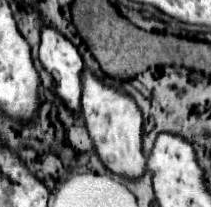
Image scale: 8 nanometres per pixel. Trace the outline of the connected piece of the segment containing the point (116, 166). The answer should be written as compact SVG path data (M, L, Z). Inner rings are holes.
M84 70L82 76L84 92L82 92L82 116L86 120L88 134L96 148L98 158L102 164L126 178L126 180L140 180L146 172L146 156L142 152L142 114L136 102L122 92L122 88L104 86L90 70Z

